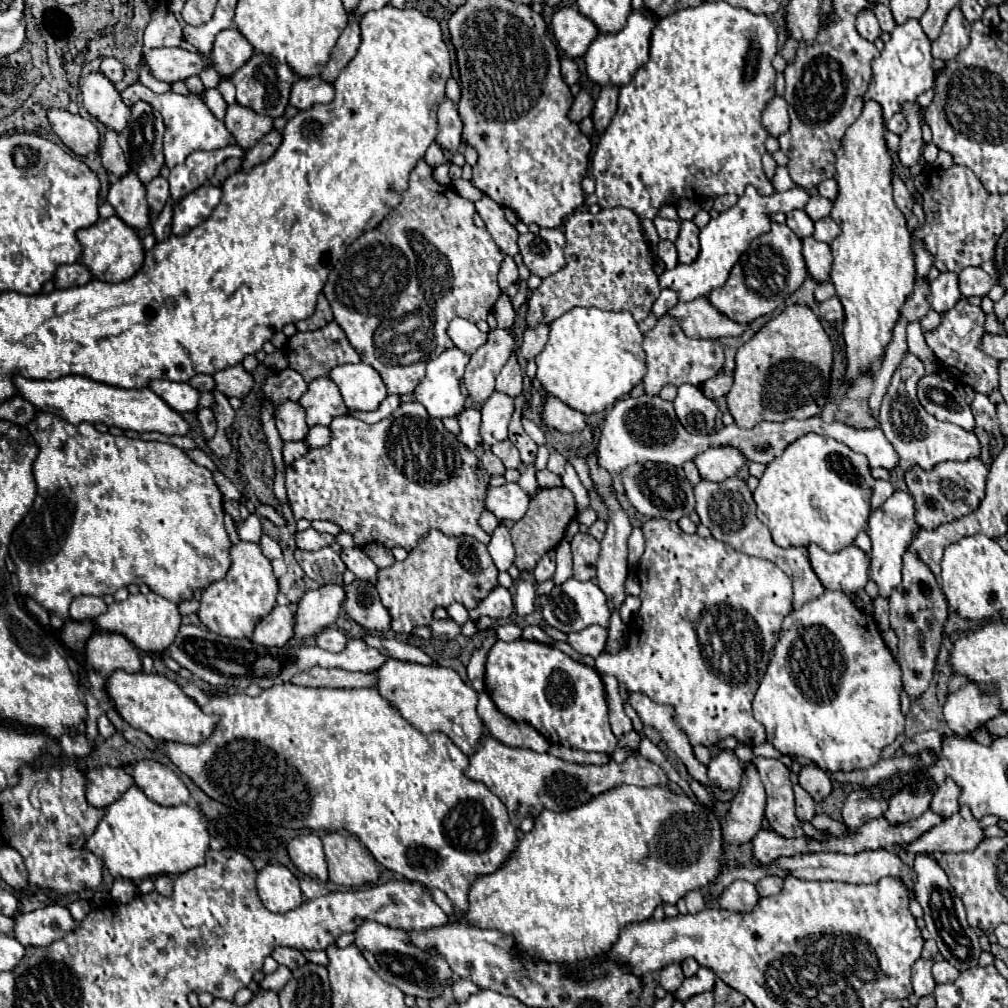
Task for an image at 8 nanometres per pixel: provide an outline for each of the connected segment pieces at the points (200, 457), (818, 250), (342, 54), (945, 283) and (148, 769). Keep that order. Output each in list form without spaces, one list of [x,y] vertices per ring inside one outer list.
[[[193,449],[193,451],[187,451],[187,455],[195,461],[195,463],[199,463],[199,465],[203,465],[203,467],[207,467],[209,471],[217,471],[217,465],[215,465],[215,461],[205,453],[205,451],[201,451],[201,449]]]
[[[805,237],[803,239],[803,257],[807,263],[807,271],[815,281],[827,281],[829,271],[831,271],[831,247],[827,243],[817,241],[815,237]]]
[[[355,11],[349,15],[347,27],[343,29],[333,53],[331,53],[331,61],[325,65],[321,77],[327,77],[327,81],[335,81],[335,77],[339,77],[339,73],[347,67],[347,63],[355,57],[359,45],[361,45],[361,29],[359,29],[361,19],[355,17]]]
[[[941,273],[929,285],[929,303],[937,313],[945,313],[945,311],[953,309],[959,299],[961,299],[961,291],[957,287],[955,273]]]
[[[139,761],[133,765],[135,785],[157,805],[173,807],[189,803],[189,791],[175,771],[157,761]]]

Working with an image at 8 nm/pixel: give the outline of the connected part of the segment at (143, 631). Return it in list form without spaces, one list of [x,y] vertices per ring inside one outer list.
[[[137,593],[137,595],[129,595],[125,601],[121,603],[113,603],[109,605],[107,613],[97,617],[97,625],[103,631],[109,633],[119,633],[123,637],[127,637],[137,649],[145,651],[145,653],[163,653],[177,637],[179,633],[179,625],[181,625],[181,613],[179,607],[163,597],[159,597],[157,593]]]

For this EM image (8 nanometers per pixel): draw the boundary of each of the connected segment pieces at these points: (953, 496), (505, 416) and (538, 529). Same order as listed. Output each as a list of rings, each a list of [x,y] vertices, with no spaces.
[[[971,457],[967,461],[945,461],[935,465],[933,469],[923,469],[919,465],[913,465],[905,471],[905,483],[907,491],[911,493],[915,501],[915,519],[917,525],[923,529],[935,529],[941,523],[955,521],[963,515],[969,515],[975,511],[985,497],[985,479],[989,469],[979,457]]]
[[[493,393],[483,409],[483,421],[481,421],[481,439],[483,439],[483,447],[493,447],[499,441],[507,439],[507,425],[511,421],[511,413],[513,413],[513,399],[501,393]]]
[[[567,487],[539,489],[537,495],[531,499],[525,517],[519,519],[511,527],[511,539],[513,539],[513,545],[515,545],[515,567],[519,567],[521,571],[533,571],[535,565],[539,563],[539,559],[547,551],[555,549],[561,543],[569,521],[575,515],[577,515],[575,497],[573,497],[573,493]]]

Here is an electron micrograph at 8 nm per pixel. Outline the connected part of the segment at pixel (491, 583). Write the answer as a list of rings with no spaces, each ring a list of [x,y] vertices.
[[[429,531],[405,561],[395,561],[391,567],[377,571],[377,589],[393,617],[391,629],[397,633],[411,633],[419,625],[429,625],[437,607],[447,609],[451,603],[461,603],[473,609],[495,587],[497,567],[487,547],[473,537],[449,537],[441,531]]]

